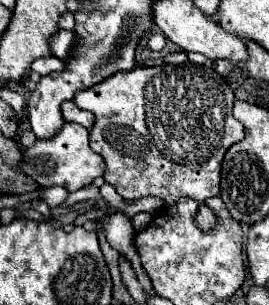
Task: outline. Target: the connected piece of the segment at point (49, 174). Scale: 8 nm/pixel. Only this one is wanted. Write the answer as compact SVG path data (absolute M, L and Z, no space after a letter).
M64 123L62 129L50 139L36 139L32 147L22 149L22 159L16 165L22 173L30 175L40 187L60 185L68 191L78 191L90 185L104 173L104 161L98 153L88 147L88 129L76 123Z

